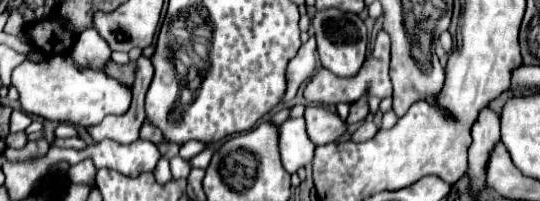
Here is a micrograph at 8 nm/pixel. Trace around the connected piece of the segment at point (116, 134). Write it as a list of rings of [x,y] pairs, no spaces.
[[[134,95],[132,107],[124,115],[106,115],[102,123],[86,127],[94,141],[114,139],[114,141],[136,141],[138,131],[144,117],[144,99],[142,95]]]

